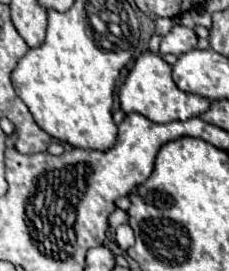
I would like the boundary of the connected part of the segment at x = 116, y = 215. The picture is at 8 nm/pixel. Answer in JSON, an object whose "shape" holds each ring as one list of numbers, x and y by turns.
{"shape":[[115,209,115,211,109,215,109,219,107,219,107,231,113,235,113,243,115,243,115,245,119,245,119,243,115,241,115,229,117,229,119,225,123,225,127,219,129,219,127,213,121,211,121,209]]}

